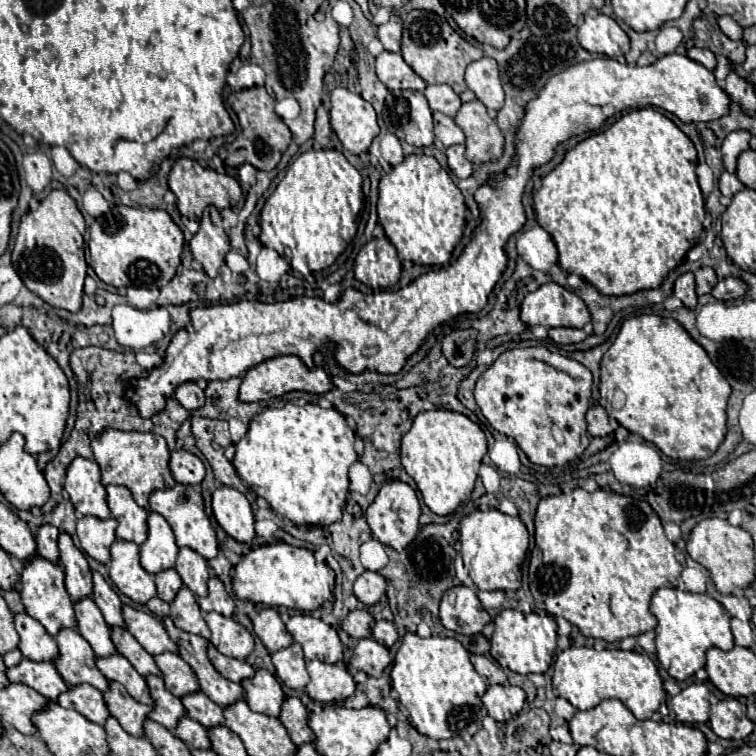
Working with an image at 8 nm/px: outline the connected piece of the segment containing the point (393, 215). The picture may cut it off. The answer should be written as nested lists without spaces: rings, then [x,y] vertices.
[[[410,155],[390,173],[380,179],[380,199],[378,199],[378,223],[384,227],[386,237],[396,247],[398,257],[412,261],[416,265],[444,265],[450,261],[454,247],[462,239],[466,223],[466,205],[464,195],[454,185],[446,169],[432,155]]]

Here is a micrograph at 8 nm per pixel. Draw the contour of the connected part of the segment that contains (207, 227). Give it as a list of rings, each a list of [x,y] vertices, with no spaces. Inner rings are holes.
[[[213,205],[204,209],[200,229],[190,239],[190,251],[210,277],[218,277],[220,265],[224,263],[224,257],[230,251],[230,241],[224,233],[220,211]]]

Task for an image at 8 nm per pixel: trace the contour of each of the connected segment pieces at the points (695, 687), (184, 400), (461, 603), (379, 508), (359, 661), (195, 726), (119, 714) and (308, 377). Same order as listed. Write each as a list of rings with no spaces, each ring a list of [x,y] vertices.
[[[692,683],[672,697],[670,705],[682,723],[706,723],[710,717],[710,691],[702,683]]]
[[[188,381],[188,383],[182,383],[176,391],[174,391],[174,397],[176,401],[184,407],[184,409],[200,409],[204,405],[204,391],[194,383],[194,381]]]
[[[452,587],[442,595],[440,601],[440,623],[462,635],[482,633],[484,625],[490,623],[490,615],[480,605],[480,599],[470,587]]]
[[[388,481],[382,485],[382,489],[378,491],[376,499],[372,501],[372,505],[366,511],[366,521],[370,525],[372,537],[378,539],[382,545],[390,545],[394,551],[402,551],[418,533],[420,523],[420,503],[418,497],[414,493],[414,489],[402,481]]]
[[[372,637],[368,639],[360,639],[358,645],[354,647],[350,665],[368,673],[370,677],[380,677],[384,673],[384,669],[392,663],[390,653],[384,645],[376,643]]]
[[[190,717],[180,719],[174,735],[180,737],[190,749],[212,749],[208,731],[198,721],[192,721]]]
[[[110,681],[110,689],[108,693],[104,693],[104,699],[112,717],[116,717],[130,735],[144,737],[144,721],[152,711],[150,705],[140,705],[138,701],[128,697],[128,691],[122,685],[116,685],[116,681]]]
[[[314,353],[314,369],[308,369],[296,355],[282,355],[282,357],[262,361],[260,365],[254,365],[244,373],[244,381],[240,385],[240,399],[244,403],[252,403],[270,397],[280,397],[290,391],[306,391],[306,393],[322,395],[328,393],[330,389],[332,389],[332,381],[326,371],[326,357],[322,353]]]

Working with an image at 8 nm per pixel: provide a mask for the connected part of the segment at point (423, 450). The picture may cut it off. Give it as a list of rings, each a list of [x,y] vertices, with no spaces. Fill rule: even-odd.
[[[446,409],[418,413],[400,447],[406,473],[416,481],[426,507],[436,515],[450,515],[462,501],[470,499],[484,453],[486,437],[482,429],[466,415]]]

